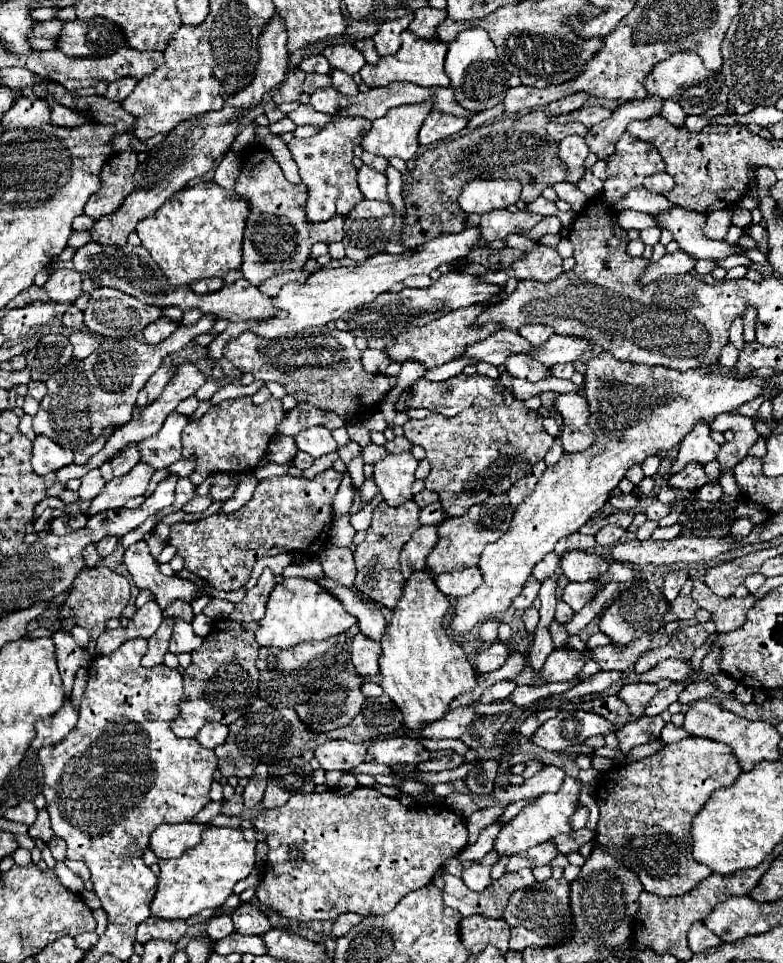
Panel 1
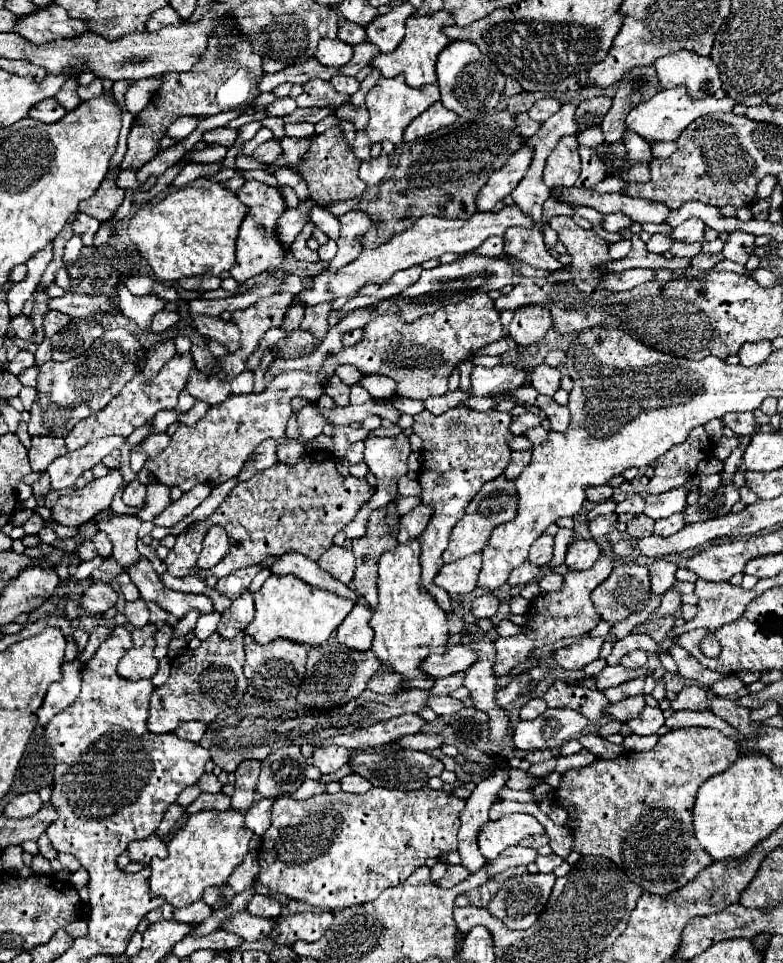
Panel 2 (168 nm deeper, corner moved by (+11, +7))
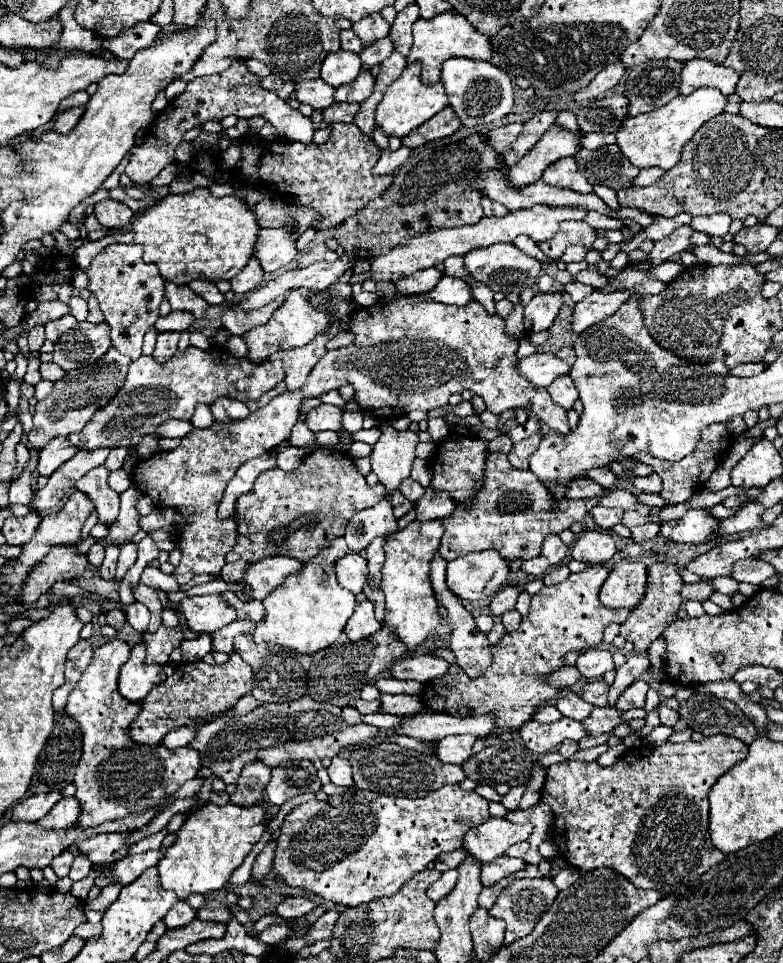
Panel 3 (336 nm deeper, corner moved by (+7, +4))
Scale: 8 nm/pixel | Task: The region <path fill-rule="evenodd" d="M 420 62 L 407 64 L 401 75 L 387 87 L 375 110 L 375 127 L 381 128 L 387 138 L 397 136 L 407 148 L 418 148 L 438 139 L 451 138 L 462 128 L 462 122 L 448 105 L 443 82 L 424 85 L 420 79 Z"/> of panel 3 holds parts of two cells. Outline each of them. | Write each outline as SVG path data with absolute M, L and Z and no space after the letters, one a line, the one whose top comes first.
M420 62L408 63L401 75L387 87L382 100L377 104L374 115L375 127L381 128L387 138L392 136L405 138L415 128L419 128L421 124L448 106L448 96L446 96L443 82L424 85L421 83L420 69Z
M448 105L437 112L433 118L421 124L419 128L415 128L410 134L407 134L402 139L402 145L414 149L434 140L451 138L462 126L462 122L453 111L453 107Z

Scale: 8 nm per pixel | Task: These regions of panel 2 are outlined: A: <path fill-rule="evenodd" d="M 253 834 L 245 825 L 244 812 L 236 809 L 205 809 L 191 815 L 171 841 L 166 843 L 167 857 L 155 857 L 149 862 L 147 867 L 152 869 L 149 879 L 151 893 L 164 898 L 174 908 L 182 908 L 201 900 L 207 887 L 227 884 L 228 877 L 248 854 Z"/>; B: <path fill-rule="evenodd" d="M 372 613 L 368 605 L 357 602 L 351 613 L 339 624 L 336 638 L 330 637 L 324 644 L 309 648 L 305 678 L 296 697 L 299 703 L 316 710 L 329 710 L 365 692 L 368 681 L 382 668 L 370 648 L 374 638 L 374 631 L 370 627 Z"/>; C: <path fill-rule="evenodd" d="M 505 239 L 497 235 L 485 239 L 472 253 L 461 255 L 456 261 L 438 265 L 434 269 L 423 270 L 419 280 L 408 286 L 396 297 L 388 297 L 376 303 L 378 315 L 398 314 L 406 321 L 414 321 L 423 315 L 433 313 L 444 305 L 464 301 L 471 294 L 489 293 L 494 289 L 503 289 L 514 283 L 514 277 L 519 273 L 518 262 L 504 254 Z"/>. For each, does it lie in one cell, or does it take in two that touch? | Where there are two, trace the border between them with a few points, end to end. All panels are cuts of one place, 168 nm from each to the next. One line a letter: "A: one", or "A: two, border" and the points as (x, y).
A: one
B: two, border (336, 638), (339, 643), (353, 649), (365, 650), (369, 648)
C: two, border (474, 252), (476, 251), (484, 256), (499, 256), (503, 254)

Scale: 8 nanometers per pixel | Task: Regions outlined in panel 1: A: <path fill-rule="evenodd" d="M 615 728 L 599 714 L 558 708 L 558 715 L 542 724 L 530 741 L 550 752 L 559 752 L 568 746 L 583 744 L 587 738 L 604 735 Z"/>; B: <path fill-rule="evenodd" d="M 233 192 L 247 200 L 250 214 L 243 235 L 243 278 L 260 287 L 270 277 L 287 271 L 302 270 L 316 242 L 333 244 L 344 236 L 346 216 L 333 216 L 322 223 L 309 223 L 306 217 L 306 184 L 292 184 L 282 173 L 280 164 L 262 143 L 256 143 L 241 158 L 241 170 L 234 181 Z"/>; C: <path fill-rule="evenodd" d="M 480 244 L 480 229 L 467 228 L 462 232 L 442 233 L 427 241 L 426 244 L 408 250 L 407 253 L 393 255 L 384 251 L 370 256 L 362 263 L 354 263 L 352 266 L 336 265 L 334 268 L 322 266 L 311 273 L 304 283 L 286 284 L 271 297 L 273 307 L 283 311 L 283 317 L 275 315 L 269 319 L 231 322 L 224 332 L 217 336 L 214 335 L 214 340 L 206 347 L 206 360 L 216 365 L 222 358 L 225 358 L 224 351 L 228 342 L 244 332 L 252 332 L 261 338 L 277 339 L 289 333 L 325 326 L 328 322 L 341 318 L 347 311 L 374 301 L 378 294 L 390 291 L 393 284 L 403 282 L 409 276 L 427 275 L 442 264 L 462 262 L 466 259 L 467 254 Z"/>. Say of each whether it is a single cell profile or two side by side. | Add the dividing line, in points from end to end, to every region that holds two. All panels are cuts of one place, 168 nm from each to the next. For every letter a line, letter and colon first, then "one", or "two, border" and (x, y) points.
A: one
B: one
C: one

